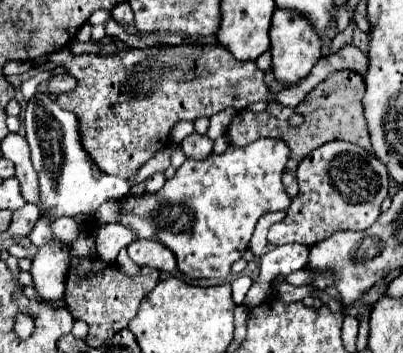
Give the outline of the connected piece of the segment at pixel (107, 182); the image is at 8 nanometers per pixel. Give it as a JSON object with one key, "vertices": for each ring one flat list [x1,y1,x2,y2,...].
{"vertices":[[37,93,35,99,29,101,25,111,25,131,31,147,31,161,39,175,41,201,47,207,47,213,41,215,29,235,33,245,41,247,53,239,51,221,55,217,93,215,105,199,125,197,127,193,131,193,129,181,101,173,101,169,93,165,91,157,85,153,85,149,81,149,81,139,77,135,77,117,73,117,69,111,63,111,47,93]]}

